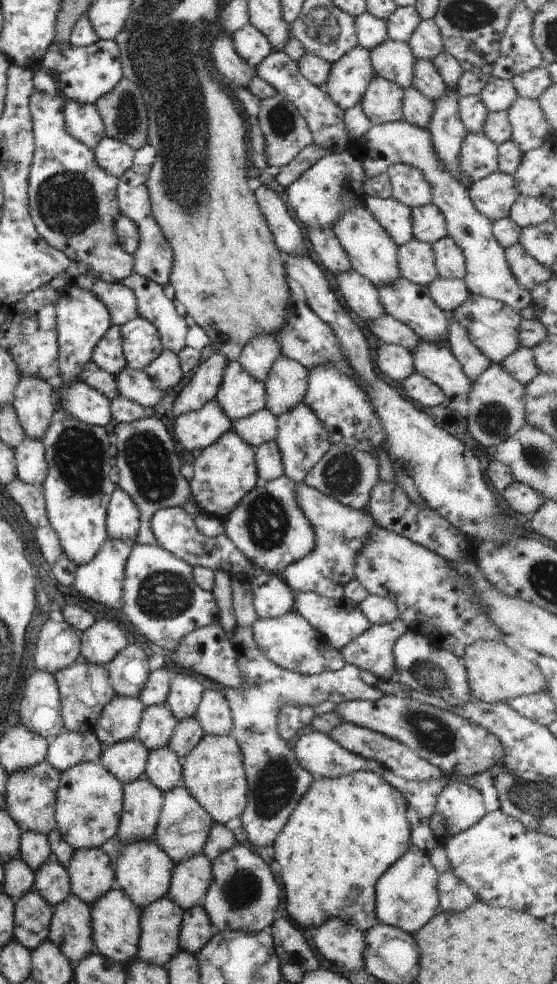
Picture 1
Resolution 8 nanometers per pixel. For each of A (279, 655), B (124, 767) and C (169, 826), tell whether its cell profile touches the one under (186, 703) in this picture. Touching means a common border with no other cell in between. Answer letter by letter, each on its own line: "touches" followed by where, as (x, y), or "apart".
A: apart
B: apart
C: apart

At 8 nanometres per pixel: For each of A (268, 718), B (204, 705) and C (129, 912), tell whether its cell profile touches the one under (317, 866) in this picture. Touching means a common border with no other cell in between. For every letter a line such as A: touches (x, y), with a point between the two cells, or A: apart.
A: touches (291, 811)
B: apart
C: apart

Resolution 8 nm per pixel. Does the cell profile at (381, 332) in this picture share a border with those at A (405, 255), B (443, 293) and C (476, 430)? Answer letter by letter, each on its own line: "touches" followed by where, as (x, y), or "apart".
A: apart
B: apart
C: apart

